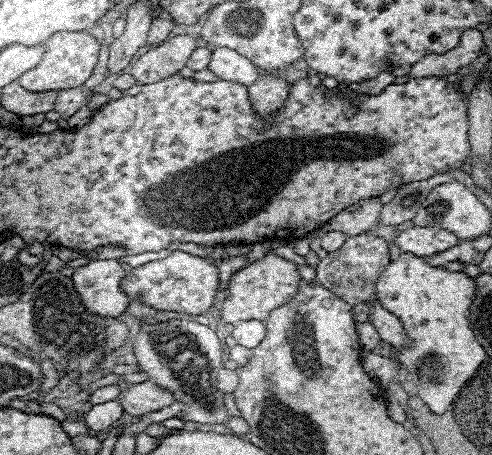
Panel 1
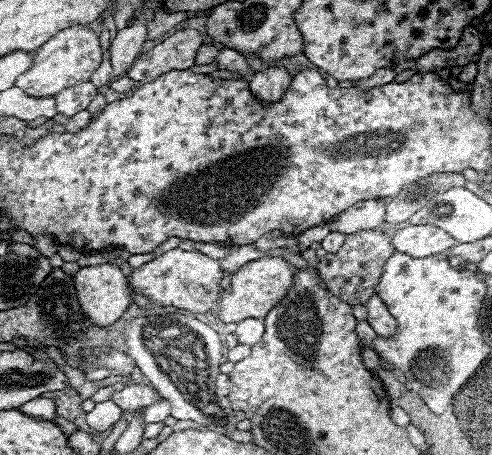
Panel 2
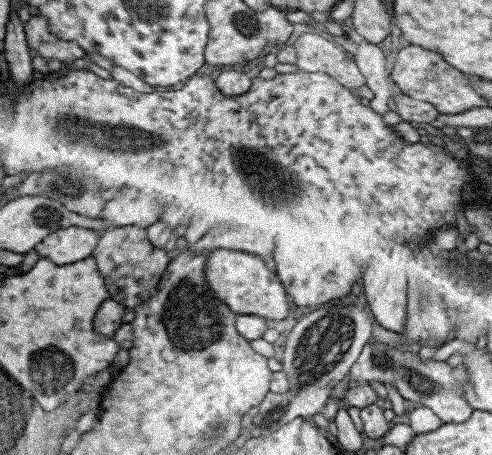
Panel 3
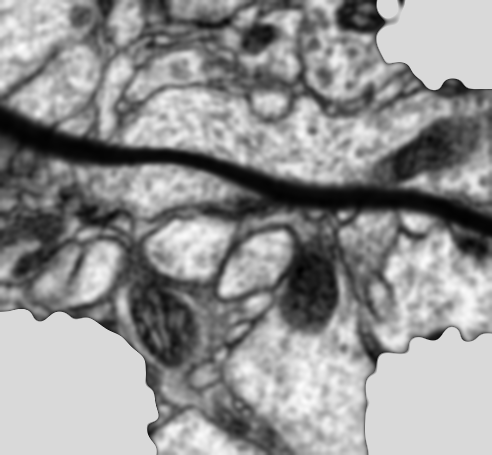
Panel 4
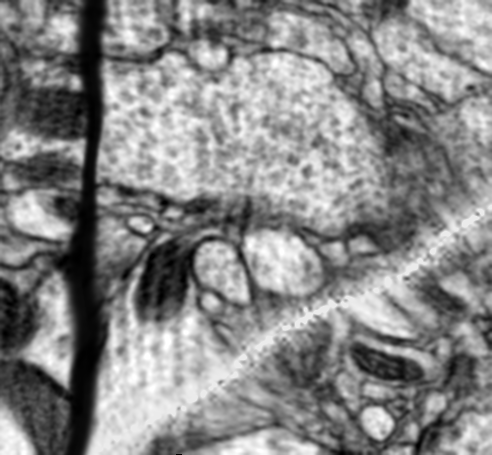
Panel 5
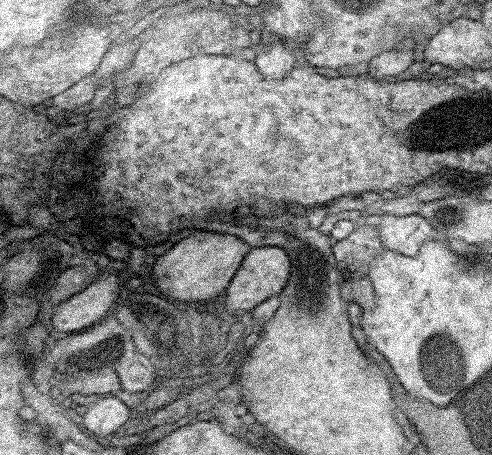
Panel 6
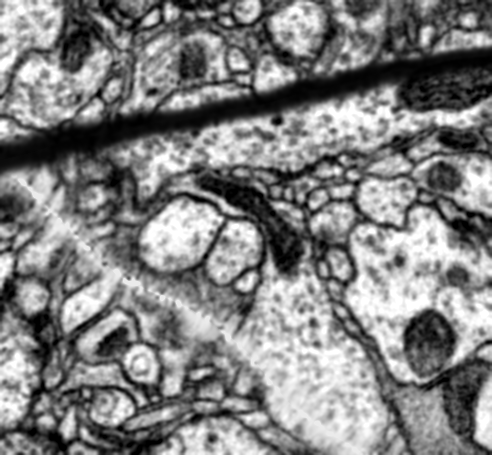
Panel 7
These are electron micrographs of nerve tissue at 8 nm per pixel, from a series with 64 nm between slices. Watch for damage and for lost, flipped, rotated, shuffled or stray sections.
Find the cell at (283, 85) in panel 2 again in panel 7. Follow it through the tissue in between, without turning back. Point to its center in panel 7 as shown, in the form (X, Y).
(275, 76)

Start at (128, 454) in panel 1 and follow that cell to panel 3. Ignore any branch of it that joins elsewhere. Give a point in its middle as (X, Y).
(348, 438)

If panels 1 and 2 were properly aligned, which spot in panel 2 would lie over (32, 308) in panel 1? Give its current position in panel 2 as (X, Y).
(32, 308)

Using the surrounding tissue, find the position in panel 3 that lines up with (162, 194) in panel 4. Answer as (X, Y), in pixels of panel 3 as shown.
(333, 219)

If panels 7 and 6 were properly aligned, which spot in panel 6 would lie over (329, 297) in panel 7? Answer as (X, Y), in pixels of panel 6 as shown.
(347, 319)

